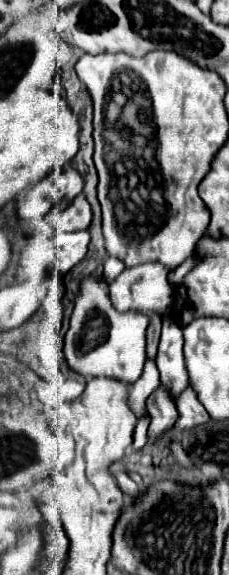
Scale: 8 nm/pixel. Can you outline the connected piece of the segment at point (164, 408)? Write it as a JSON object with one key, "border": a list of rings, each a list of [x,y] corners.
{"border":[[[157,388],[147,398],[147,414],[151,418],[147,428],[147,442],[157,442],[167,430],[173,428],[177,420],[177,408],[171,396],[167,396],[167,390]]]}

